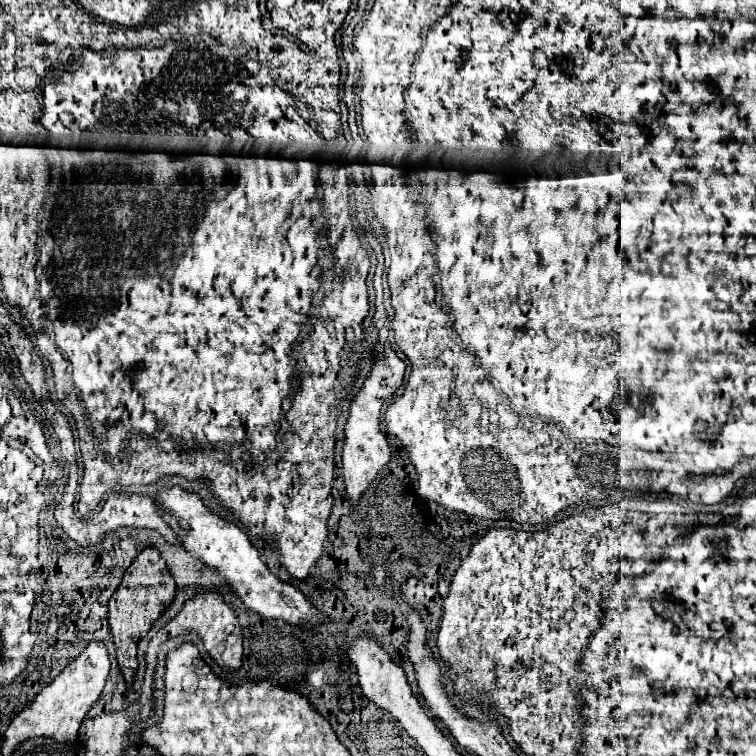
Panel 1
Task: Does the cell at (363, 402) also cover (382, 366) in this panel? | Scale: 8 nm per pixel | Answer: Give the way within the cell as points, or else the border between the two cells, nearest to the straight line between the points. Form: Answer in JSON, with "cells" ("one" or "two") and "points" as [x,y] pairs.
{"cells":"one","points":[[374,384]]}

